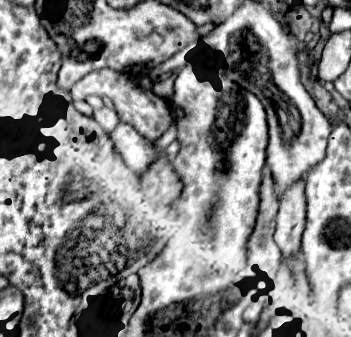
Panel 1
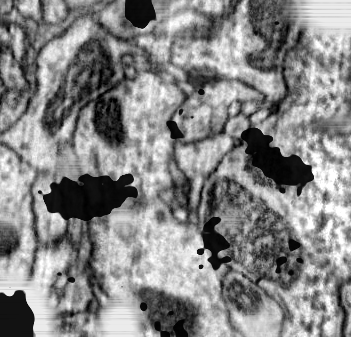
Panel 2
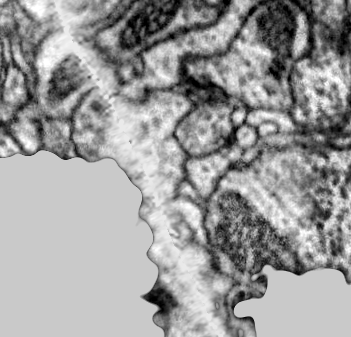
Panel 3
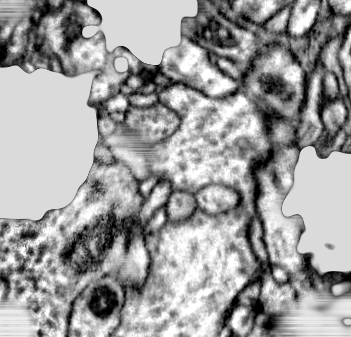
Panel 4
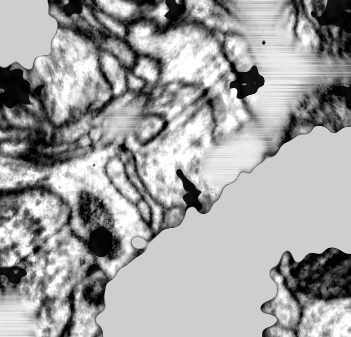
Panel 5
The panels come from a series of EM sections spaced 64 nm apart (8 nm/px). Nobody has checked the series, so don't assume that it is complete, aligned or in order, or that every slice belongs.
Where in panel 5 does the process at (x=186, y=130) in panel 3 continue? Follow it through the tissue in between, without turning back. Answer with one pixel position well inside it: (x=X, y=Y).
(x=147, y=128)

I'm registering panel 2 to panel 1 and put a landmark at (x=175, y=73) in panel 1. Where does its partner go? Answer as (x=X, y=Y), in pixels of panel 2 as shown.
(x=165, y=80)

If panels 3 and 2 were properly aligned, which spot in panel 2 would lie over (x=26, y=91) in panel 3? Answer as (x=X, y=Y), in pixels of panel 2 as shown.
(x=30, y=102)

